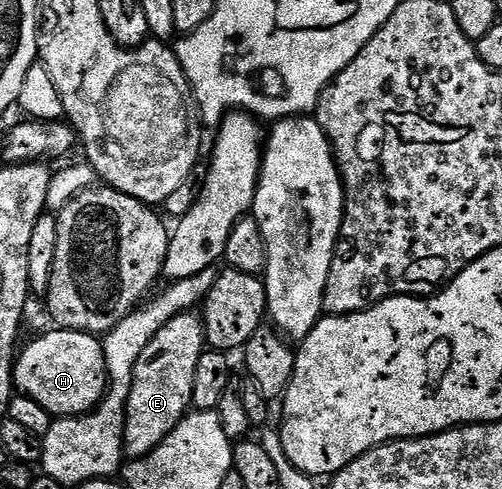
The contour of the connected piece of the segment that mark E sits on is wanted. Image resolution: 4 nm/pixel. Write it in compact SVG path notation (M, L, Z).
M187 313L172 317L172 321L152 337L144 353L140 353L126 406L127 456L139 459L152 453L152 449L186 418L194 402L196 367L207 347L203 320L197 314Z

